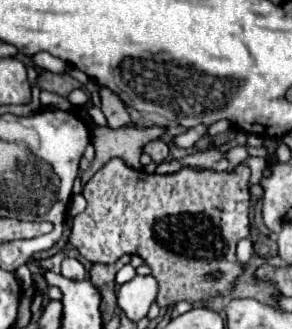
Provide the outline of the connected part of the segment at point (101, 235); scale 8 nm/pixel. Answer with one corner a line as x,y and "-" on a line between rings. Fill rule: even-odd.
238,165
234,169
234,173
228,171
214,171
214,169
202,169
202,171
194,171
194,169
182,169
174,175
162,175
160,183
156,183
156,187
150,187
150,183
136,183
136,171
128,169
128,167
102,167
100,171
94,173
94,177
84,185
82,195
88,201
86,209
74,217
74,225
72,225
72,233
70,233
70,245
78,249
78,253
88,259
90,263
116,263
122,255
138,255
146,261
146,265
150,265
152,275
158,279
160,283
160,293
156,297
156,303
166,309
172,307
178,301
188,301
188,303
206,303
214,297
224,297
230,295
234,289
234,281
242,275
242,265
236,259
236,243
244,237
250,235
250,219
248,219
248,211
250,211
250,193
248,193
248,177
250,177
250,169
246,165

